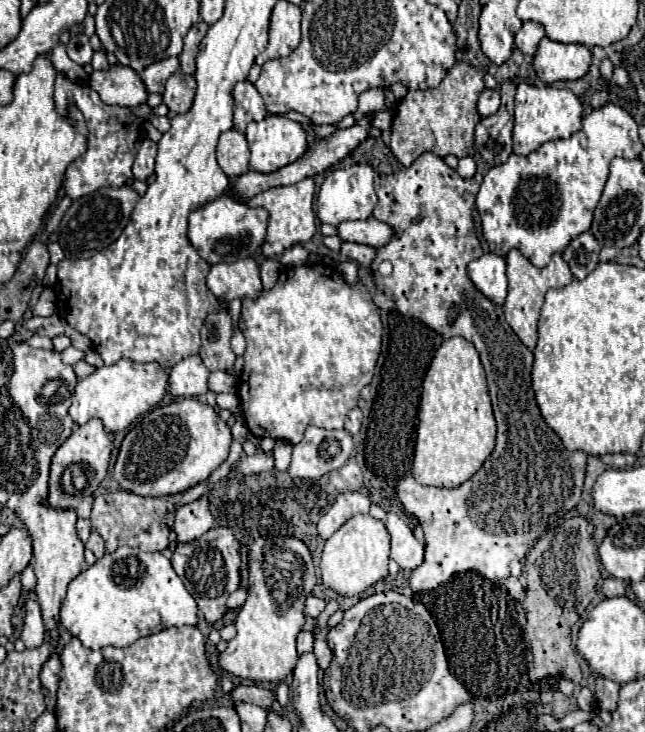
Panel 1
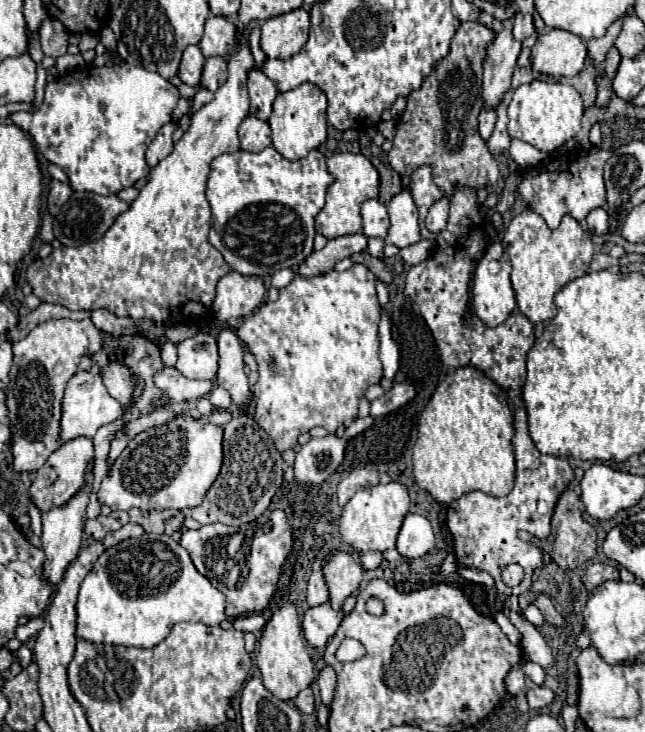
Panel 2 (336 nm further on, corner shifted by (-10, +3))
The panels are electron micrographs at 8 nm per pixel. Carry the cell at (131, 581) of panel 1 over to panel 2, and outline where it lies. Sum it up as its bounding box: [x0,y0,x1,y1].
[77,534,225,648]

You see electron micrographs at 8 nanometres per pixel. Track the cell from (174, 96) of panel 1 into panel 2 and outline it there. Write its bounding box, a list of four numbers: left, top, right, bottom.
[201,56,227,92]

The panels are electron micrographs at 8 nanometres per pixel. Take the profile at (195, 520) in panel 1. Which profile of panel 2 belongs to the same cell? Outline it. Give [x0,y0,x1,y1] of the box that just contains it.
[191,414,283,526]

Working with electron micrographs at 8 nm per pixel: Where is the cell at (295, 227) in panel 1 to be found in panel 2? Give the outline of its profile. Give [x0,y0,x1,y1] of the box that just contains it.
[315,152,379,240]

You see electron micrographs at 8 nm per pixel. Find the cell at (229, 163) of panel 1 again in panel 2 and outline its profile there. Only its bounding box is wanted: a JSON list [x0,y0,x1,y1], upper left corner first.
[239,116,271,152]

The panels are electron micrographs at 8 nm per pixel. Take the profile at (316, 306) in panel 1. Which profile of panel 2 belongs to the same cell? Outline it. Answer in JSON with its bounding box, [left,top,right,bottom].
[237,264,381,452]

